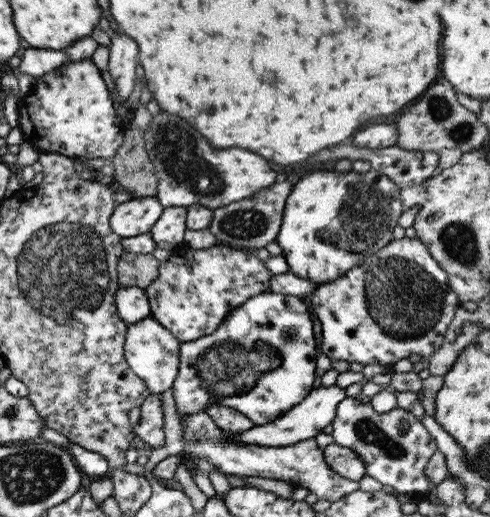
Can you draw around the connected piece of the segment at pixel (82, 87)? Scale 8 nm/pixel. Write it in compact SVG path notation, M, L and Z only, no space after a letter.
M91 58L65 62L37 78L29 93L18 99L17 126L21 131L22 142L28 142L41 153L65 155L71 158L109 159L123 142L120 118L115 114L107 87L101 79L101 72Z

